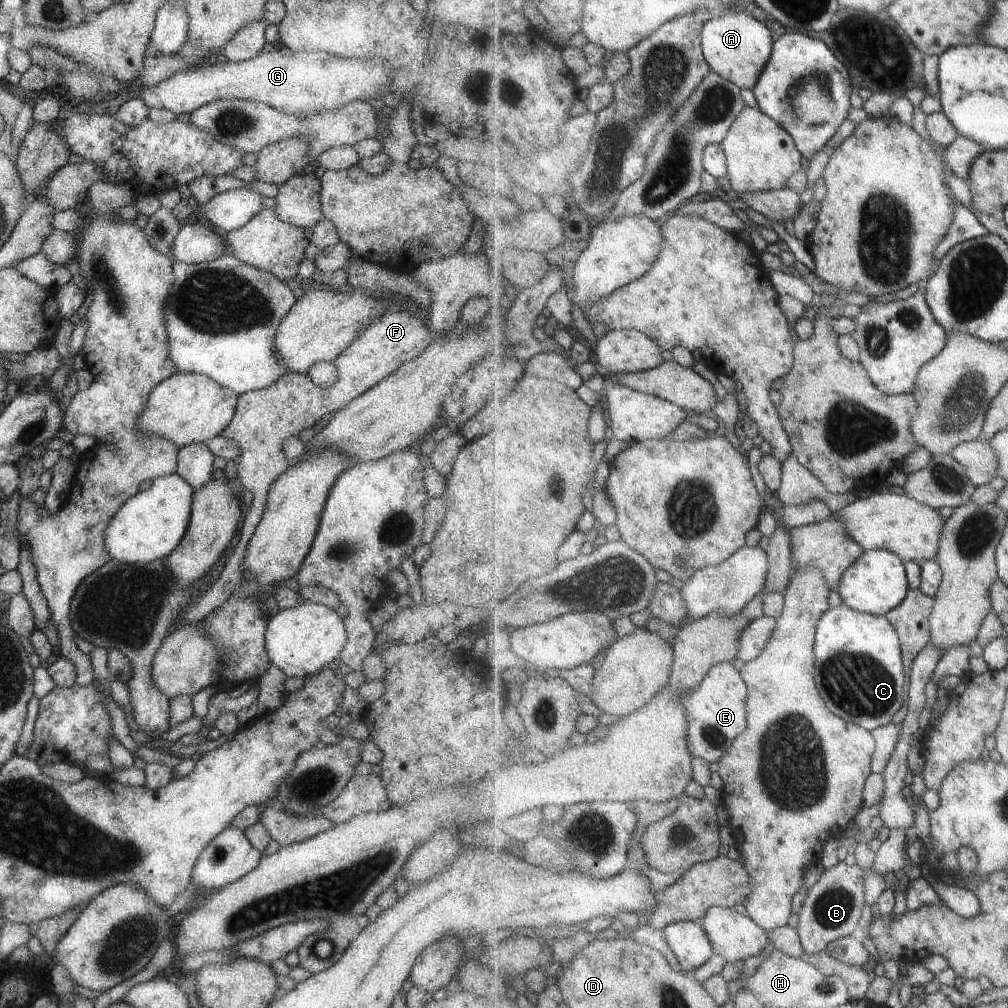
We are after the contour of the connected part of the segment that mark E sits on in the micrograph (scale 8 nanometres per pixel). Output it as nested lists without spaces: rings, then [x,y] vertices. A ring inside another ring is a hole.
[[[731,663],[713,666],[699,688],[687,692],[681,700],[689,712],[688,740],[691,754],[706,762],[718,763],[735,738],[747,730],[748,687],[740,672]]]

